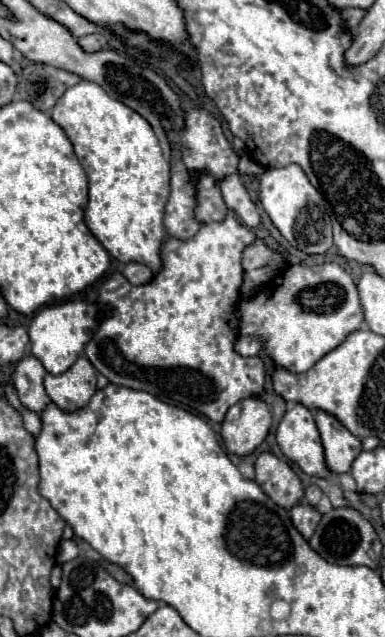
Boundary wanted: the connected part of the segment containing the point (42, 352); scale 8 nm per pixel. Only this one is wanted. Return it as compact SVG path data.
M72 300L60 306L48 306L42 308L28 326L30 336L30 354L42 362L48 374L58 376L60 372L66 372L82 354L86 342L92 338L92 334L98 330L96 318L98 318L98 304L86 302L86 300Z

